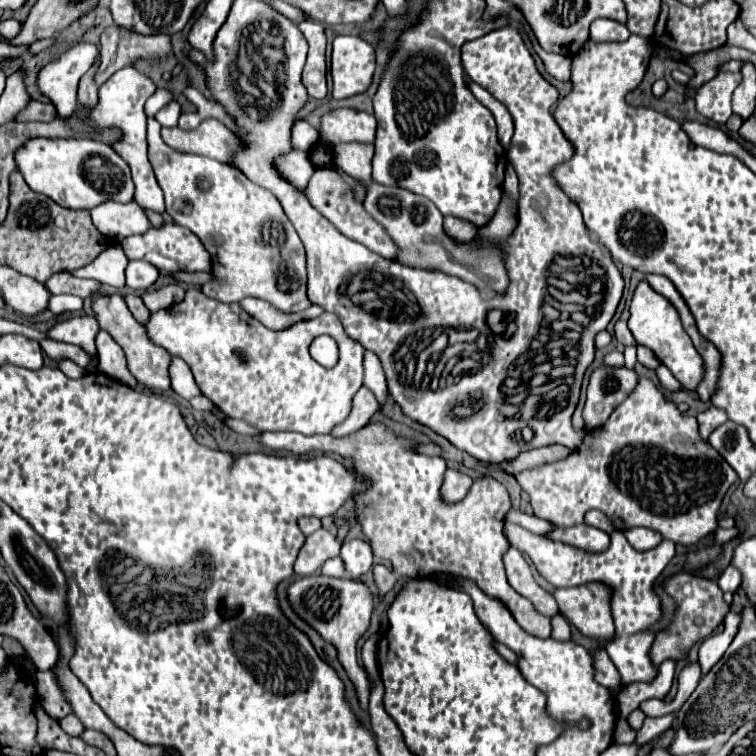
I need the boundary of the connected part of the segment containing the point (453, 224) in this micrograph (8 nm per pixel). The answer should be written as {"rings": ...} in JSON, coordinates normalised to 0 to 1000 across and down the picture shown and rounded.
{"rings":[[[599,286],[589,288],[586,304],[591,307],[591,312],[597,312],[599,317],[607,317],[607,320],[620,320],[631,310],[631,302],[623,294],[615,294],[615,291],[607,291]]]}

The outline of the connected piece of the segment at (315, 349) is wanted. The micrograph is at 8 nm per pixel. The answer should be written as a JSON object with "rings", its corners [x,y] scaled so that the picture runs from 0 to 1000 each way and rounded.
{"rings":[[[422,444],[409,460],[410,470],[422,481],[440,485],[447,478],[447,458],[435,444]]]}

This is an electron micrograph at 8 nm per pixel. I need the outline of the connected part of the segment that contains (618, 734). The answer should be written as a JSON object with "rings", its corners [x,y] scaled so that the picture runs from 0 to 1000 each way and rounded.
{"rings":[[[819,950],[816,952],[816,960],[813,960],[813,981],[816,984],[837,984],[840,981],[840,966],[832,963],[829,952],[827,950]]]}

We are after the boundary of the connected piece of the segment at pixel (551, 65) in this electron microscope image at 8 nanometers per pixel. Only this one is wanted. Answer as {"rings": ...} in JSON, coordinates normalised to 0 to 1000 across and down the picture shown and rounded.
{"rings":[[[710,66],[713,77],[721,85],[721,93],[742,108],[753,108],[755,106],[755,74],[739,74],[739,71],[729,71],[729,69],[718,69]]]}

